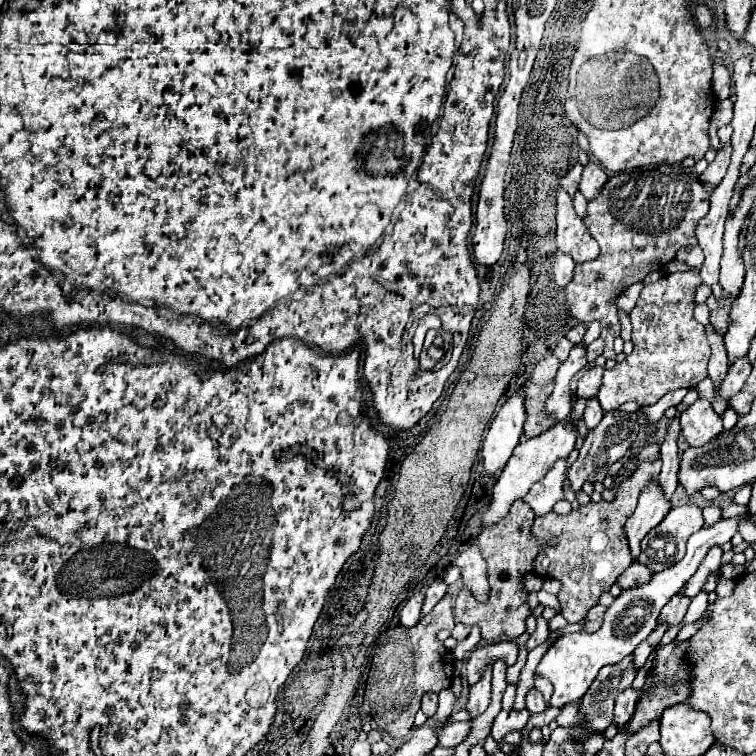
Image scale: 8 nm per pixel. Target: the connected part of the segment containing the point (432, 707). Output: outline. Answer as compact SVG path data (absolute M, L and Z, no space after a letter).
M426 693L426 695L422 697L422 711L424 711L428 717L432 717L432 715L436 713L436 709L438 709L438 695L436 695L436 693Z

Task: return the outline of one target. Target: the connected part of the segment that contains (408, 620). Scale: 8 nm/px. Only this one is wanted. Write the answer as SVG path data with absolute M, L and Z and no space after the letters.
M416 593L416 595L412 595L412 597L406 601L404 609L400 611L400 623L402 623L404 627L414 627L414 625L420 621L422 603L424 603L424 595L422 595L422 593Z

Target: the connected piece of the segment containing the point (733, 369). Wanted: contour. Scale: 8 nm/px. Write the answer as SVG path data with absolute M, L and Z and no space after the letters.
M748 355L736 359L732 365L730 365L730 371L726 375L726 379L722 381L720 385L720 395L728 401L736 391L742 389L742 385L746 383L748 375L750 375L750 361L748 361Z

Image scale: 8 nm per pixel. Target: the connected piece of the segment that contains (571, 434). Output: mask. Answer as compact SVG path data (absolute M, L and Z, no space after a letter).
M558 423L556 427L544 431L542 435L538 435L534 439L518 443L492 489L492 501L488 505L488 511L482 517L482 527L492 527L498 521L502 521L508 515L512 503L516 499L522 499L528 493L528 489L548 473L548 469L552 467L552 463L556 463L556 459L568 457L570 451L574 449L574 445L576 445L576 429L566 429L562 423Z

